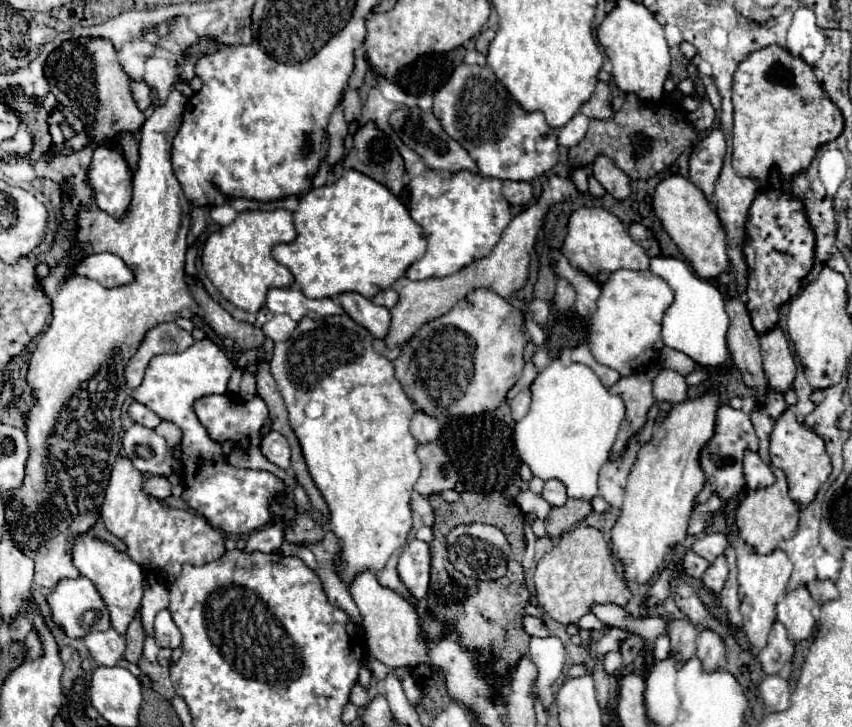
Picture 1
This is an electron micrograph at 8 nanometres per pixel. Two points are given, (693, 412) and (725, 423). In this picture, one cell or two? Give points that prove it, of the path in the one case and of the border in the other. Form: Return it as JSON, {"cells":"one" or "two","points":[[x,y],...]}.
{"cells":"two","points":[[697,498],[706,485],[706,475],[700,464],[699,457],[702,450],[708,445],[708,442],[714,437],[716,414],[721,404]]}

